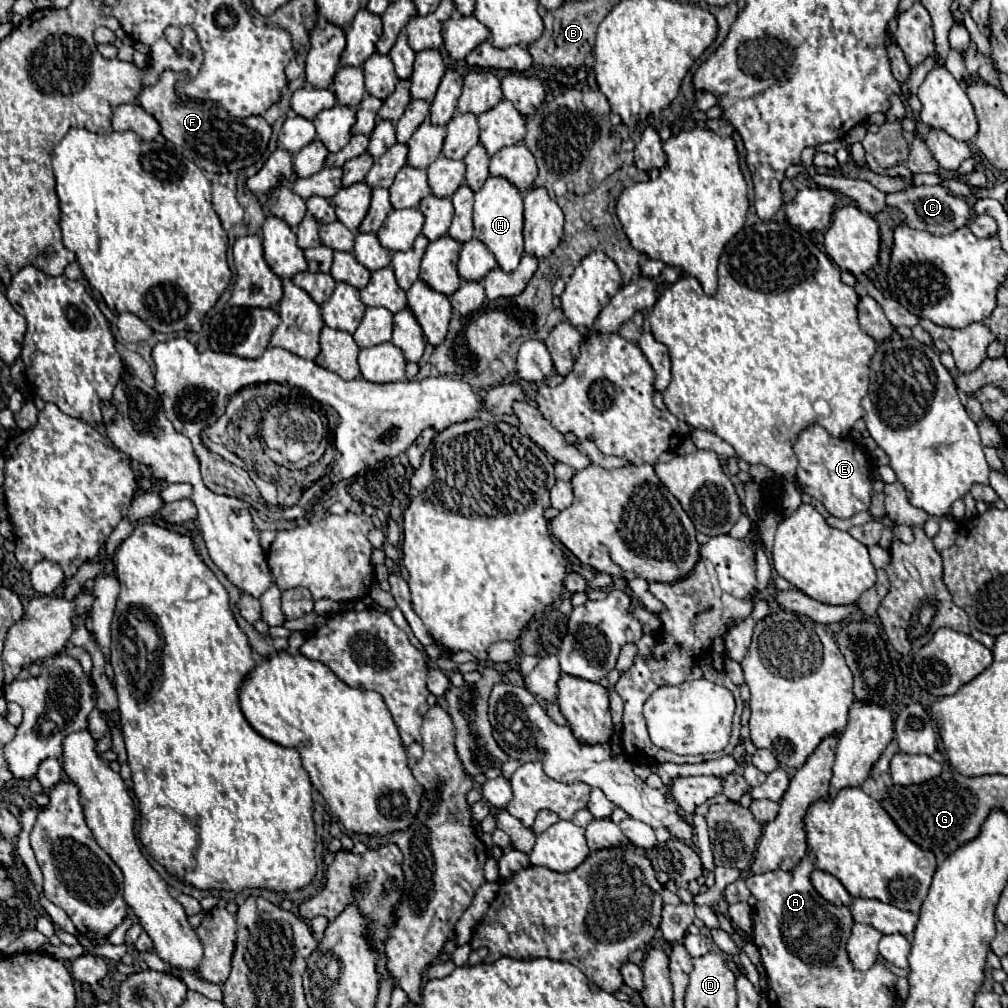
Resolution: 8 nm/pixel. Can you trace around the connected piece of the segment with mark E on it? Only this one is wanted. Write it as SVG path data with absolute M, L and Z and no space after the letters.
M810 424L798 436L794 444L798 466L798 484L802 492L810 494L826 506L826 510L836 518L850 518L862 510L870 508L872 500L872 464L868 454L852 440L842 440L830 436L822 426Z

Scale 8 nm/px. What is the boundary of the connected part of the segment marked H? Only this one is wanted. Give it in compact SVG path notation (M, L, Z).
M488 178L484 188L474 196L474 236L494 254L498 268L502 268L504 272L514 272L524 254L522 212L524 208L518 188L504 178Z

